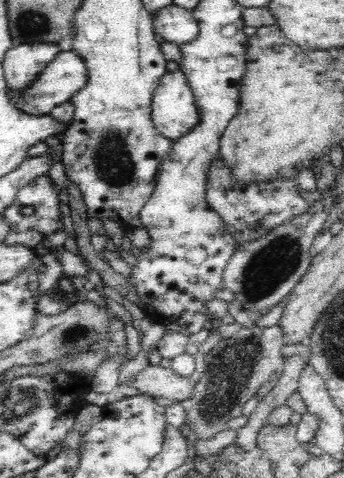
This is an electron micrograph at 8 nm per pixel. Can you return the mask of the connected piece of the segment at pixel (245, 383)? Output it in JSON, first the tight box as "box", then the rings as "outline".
{"box":[187,324,286,440],"outline":[[[280,324],[272,327],[244,328],[229,338],[221,338],[204,355],[204,371],[187,402],[187,420],[194,440],[210,440],[216,433],[229,429],[229,419],[242,416],[242,406],[256,395],[256,390],[269,381],[272,374],[283,372],[282,346],[286,334]]]}

